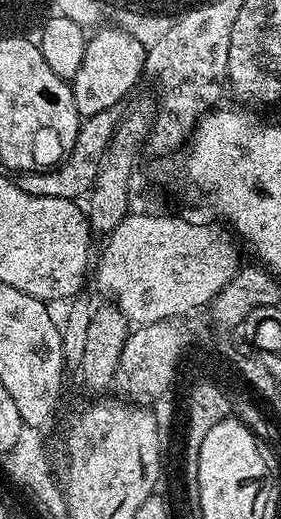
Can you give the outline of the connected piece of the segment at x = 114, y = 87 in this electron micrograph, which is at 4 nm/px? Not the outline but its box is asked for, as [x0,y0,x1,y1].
[71,29,144,118]

